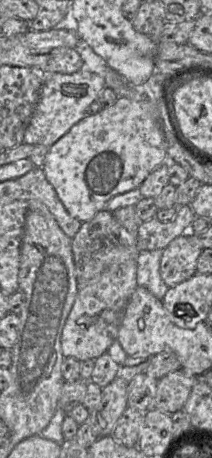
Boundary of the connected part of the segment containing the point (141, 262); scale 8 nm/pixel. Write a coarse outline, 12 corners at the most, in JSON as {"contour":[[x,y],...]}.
{"contour":[[162,250],[136,255],[137,283],[162,300]]}

